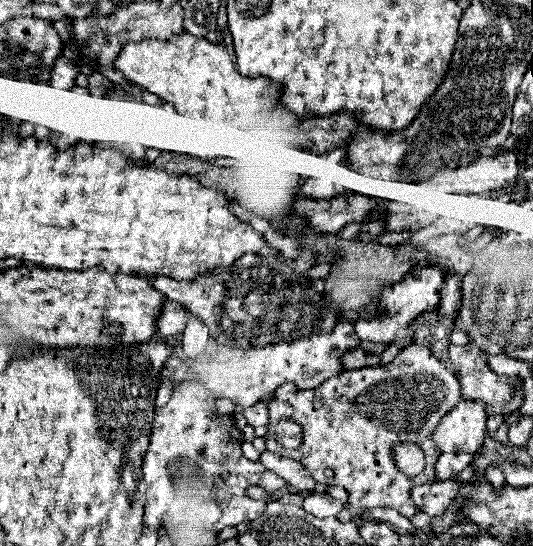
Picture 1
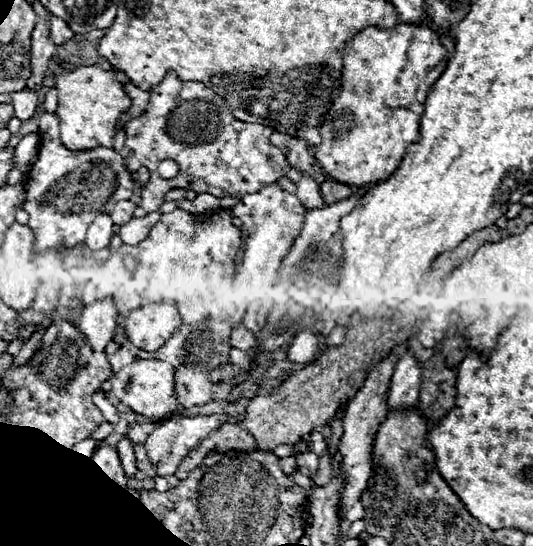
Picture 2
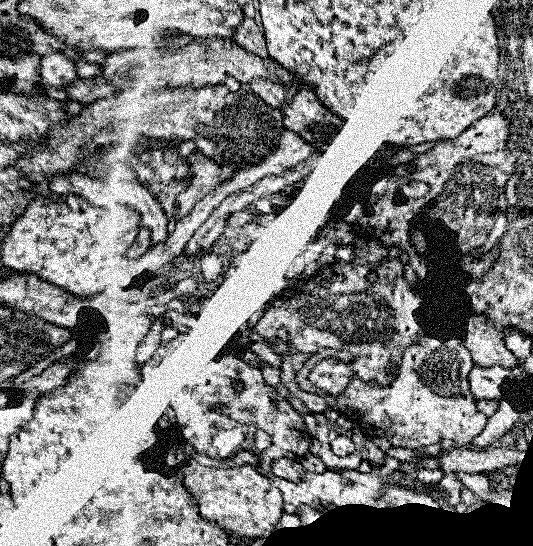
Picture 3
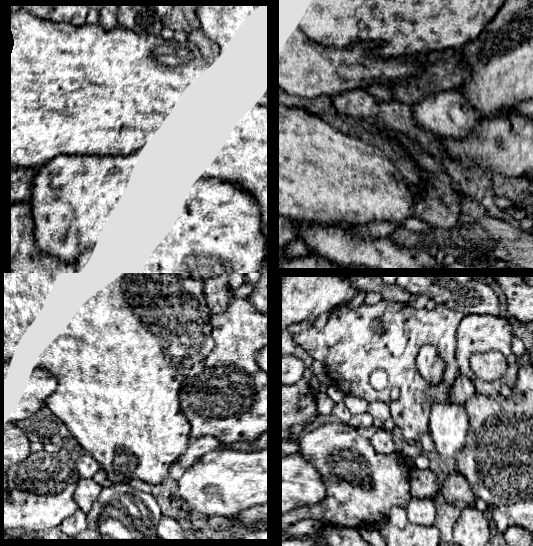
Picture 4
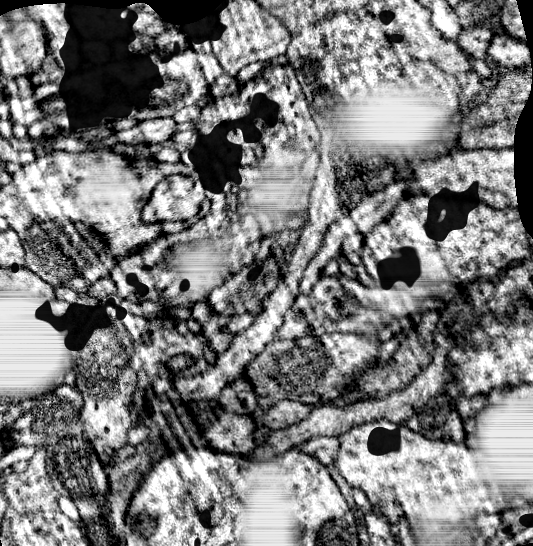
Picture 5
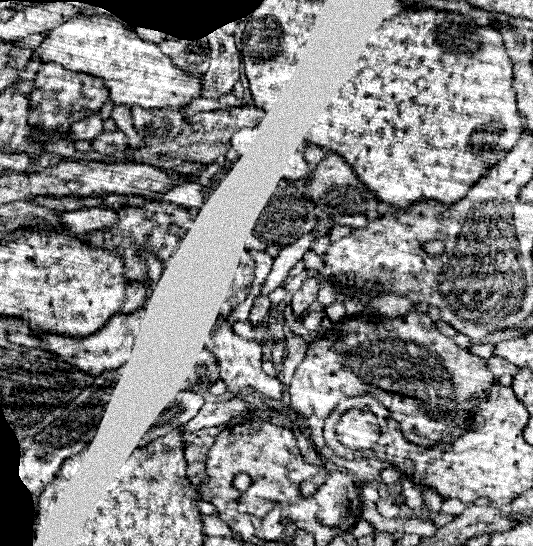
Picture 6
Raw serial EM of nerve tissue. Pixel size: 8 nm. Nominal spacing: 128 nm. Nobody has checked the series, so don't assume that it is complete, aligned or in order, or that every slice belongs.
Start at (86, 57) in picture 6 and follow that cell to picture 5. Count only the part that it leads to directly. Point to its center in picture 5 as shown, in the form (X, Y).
(401, 473)

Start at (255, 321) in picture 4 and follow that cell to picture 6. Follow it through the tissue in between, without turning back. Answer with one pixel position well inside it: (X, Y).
(269, 453)

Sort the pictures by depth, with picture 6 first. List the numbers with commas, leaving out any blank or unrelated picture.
6, 3, 5, 1, 2, 4

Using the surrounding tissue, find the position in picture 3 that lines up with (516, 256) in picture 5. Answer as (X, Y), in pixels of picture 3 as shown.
(38, 217)

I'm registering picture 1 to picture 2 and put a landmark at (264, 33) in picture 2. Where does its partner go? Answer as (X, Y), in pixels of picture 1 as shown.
(71, 442)

